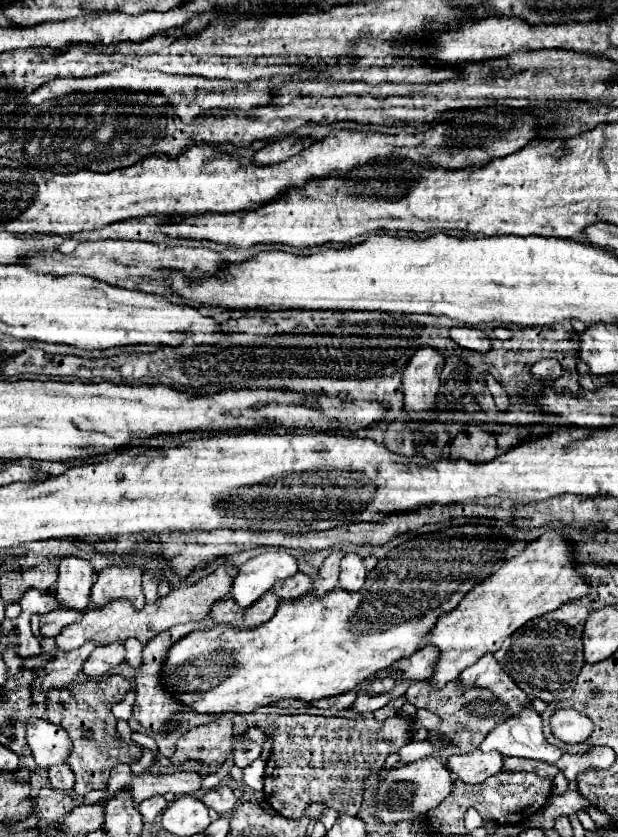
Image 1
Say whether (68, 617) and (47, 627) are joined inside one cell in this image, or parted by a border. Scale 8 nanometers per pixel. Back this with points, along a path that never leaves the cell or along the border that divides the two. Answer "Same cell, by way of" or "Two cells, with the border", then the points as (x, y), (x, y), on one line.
Same cell, by way of (50, 627)

